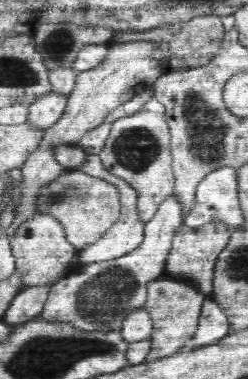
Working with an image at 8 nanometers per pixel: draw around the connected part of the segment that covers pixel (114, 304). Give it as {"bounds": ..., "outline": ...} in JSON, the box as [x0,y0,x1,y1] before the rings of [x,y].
{"bounds":[40,194,184,332],"outline":[[[175,194],[160,205],[155,217],[145,224],[145,237],[139,247],[123,257],[91,263],[83,271],[69,274],[49,290],[40,313],[44,321],[69,323],[87,332],[120,332],[123,321],[134,309],[143,308],[148,298],[148,284],[165,275],[166,260],[176,230],[184,222],[184,210]]]}

